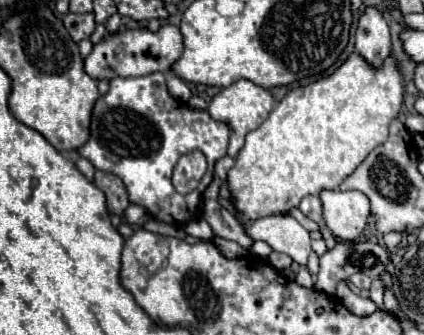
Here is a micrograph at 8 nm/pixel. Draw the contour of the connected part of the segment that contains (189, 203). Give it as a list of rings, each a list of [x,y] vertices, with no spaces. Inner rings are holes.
[[[164,73],[134,79],[114,77],[108,93],[102,95],[92,109],[90,139],[78,149],[78,155],[88,159],[96,169],[118,175],[128,191],[130,203],[142,205],[160,221],[186,225],[198,213],[200,195],[212,179],[214,163],[226,155],[228,135],[228,125],[214,121],[208,111],[178,103],[166,89]],[[194,149],[200,149],[208,157],[208,173],[202,179],[204,189],[196,189],[188,197],[172,187],[170,177],[178,159]]]

